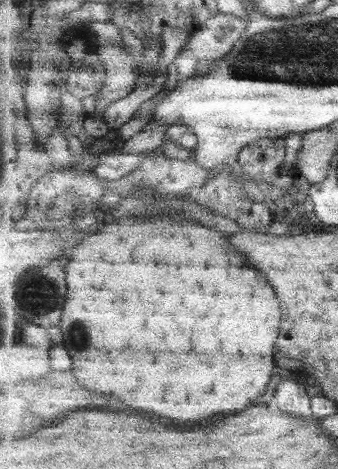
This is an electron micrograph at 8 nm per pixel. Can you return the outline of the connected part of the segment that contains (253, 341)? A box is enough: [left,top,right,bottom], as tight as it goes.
[64,218,282,424]

